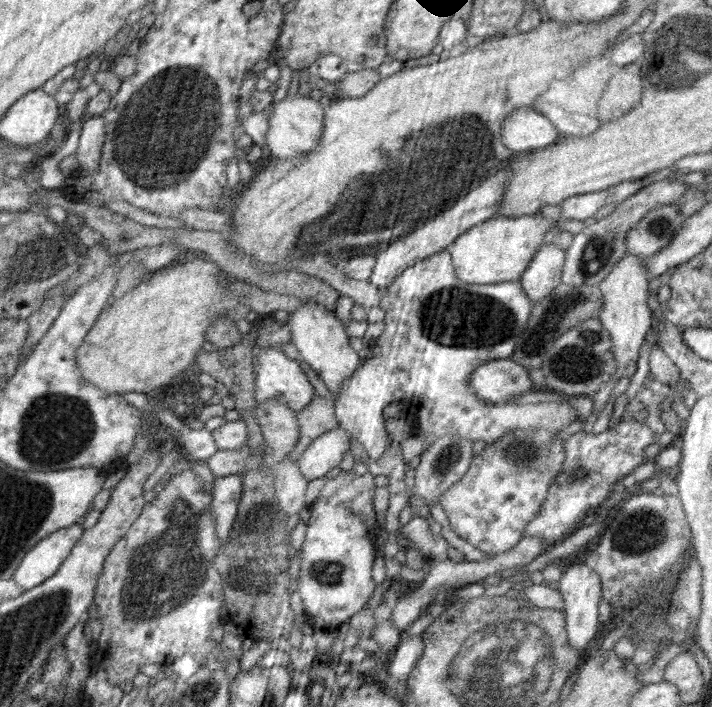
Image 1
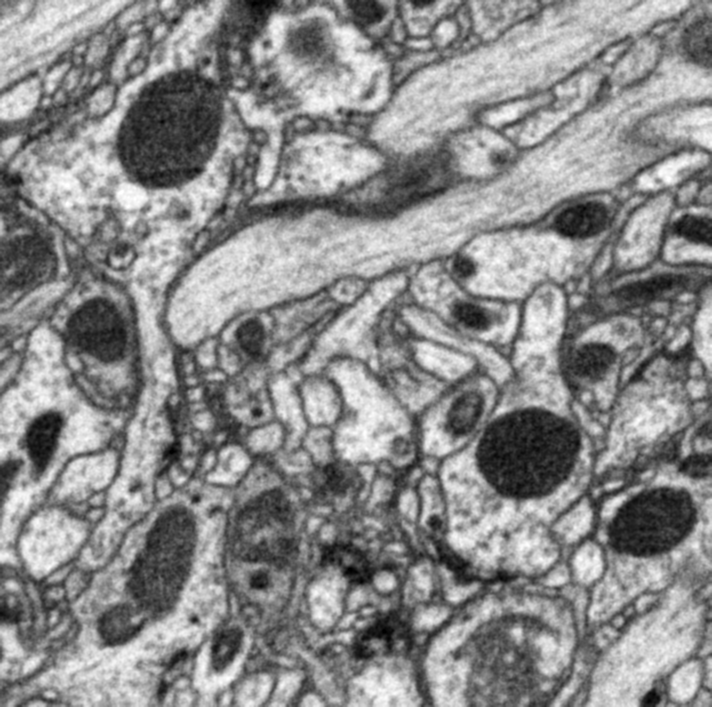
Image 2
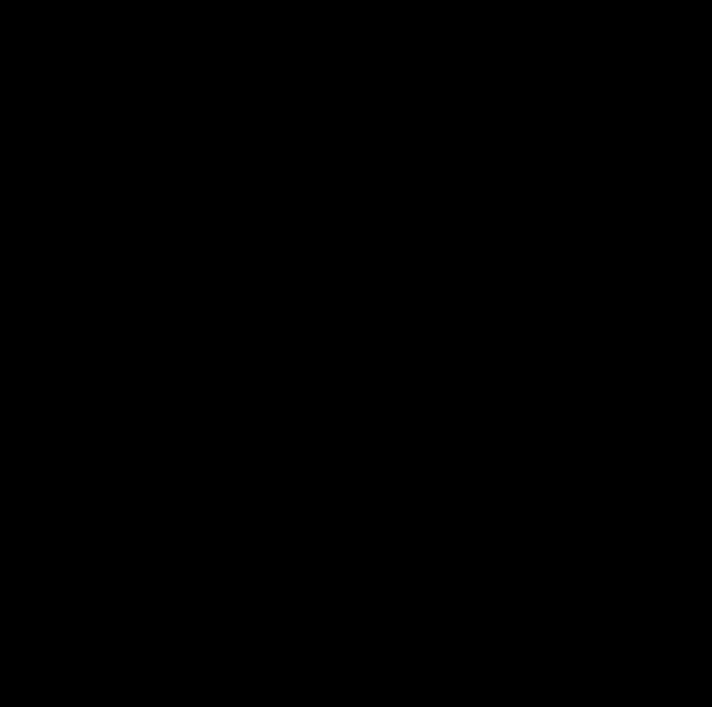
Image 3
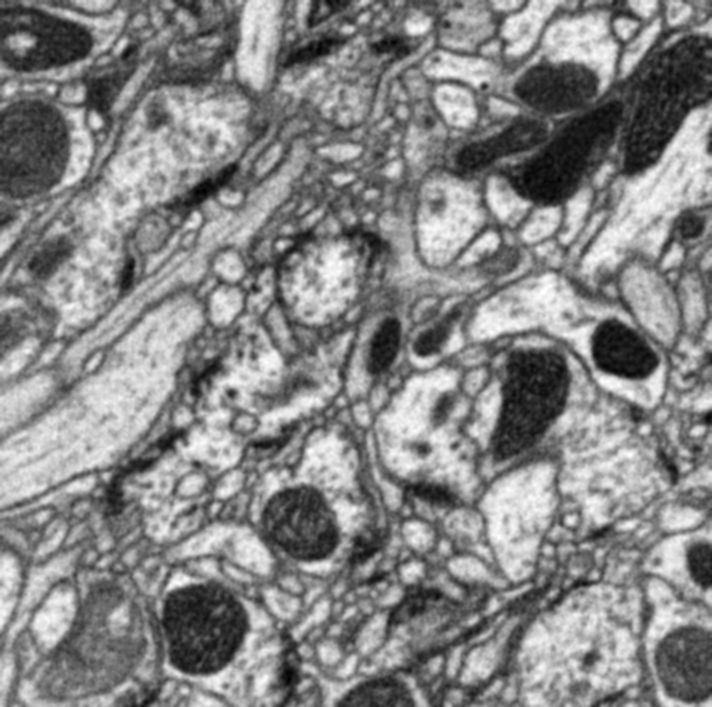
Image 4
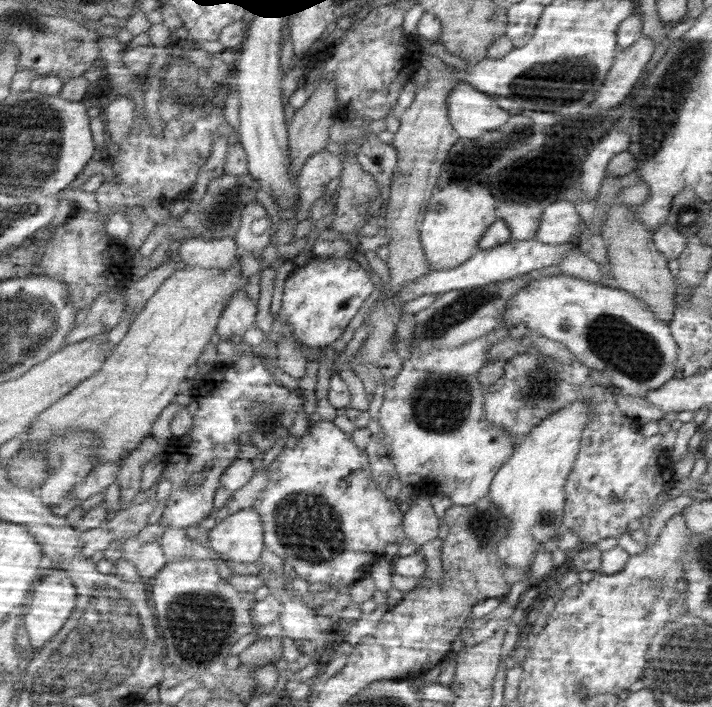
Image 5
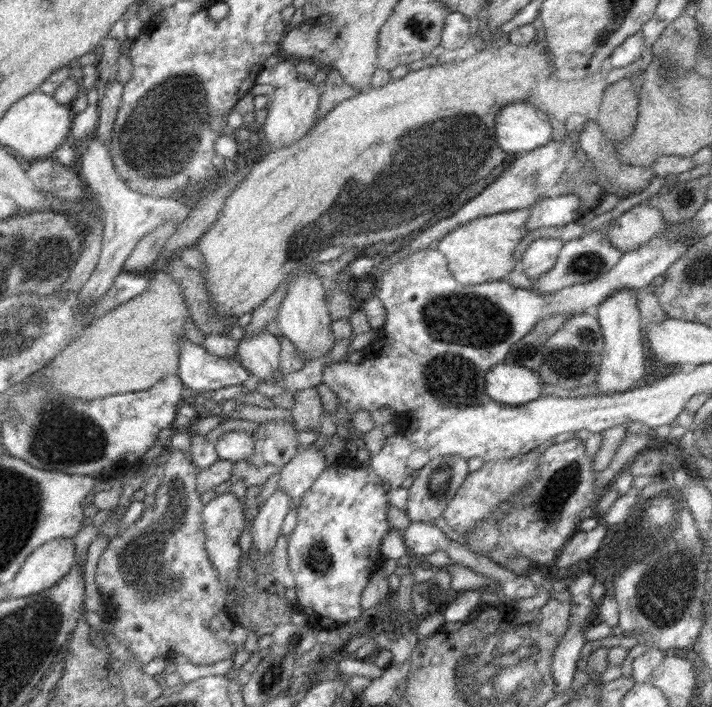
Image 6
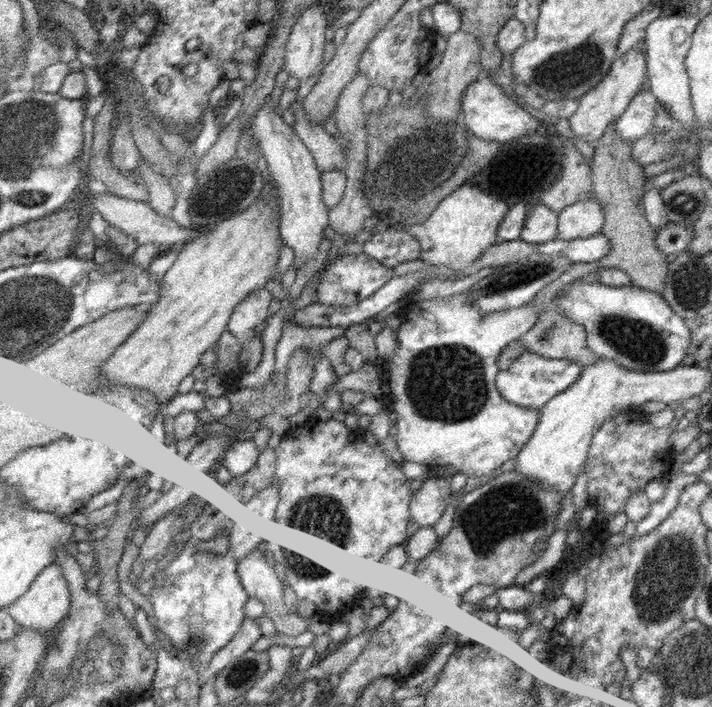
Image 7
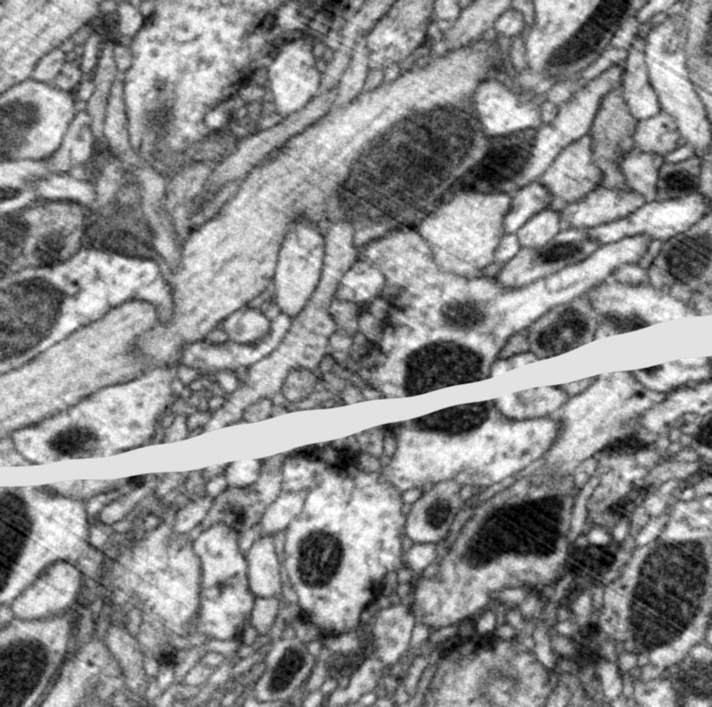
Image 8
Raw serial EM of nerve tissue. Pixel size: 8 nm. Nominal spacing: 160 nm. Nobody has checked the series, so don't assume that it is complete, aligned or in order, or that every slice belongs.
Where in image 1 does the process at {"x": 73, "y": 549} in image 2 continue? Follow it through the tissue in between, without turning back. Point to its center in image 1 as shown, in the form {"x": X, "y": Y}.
{"x": 46, "y": 556}

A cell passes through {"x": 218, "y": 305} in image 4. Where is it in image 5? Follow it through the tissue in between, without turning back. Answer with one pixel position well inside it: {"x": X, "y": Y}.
{"x": 240, "y": 313}

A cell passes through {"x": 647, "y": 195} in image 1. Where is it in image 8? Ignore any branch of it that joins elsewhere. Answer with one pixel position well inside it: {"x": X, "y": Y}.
{"x": 529, "y": 264}

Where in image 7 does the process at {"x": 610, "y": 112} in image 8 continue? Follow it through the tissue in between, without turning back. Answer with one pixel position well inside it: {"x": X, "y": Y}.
{"x": 618, "y": 180}

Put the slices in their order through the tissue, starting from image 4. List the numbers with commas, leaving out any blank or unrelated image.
4, 5, 7, 8, 6, 1, 2

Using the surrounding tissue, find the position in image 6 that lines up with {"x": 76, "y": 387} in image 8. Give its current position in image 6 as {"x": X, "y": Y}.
{"x": 78, "y": 396}

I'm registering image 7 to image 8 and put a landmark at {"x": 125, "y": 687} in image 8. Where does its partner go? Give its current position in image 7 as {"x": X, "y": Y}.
{"x": 118, "y": 679}

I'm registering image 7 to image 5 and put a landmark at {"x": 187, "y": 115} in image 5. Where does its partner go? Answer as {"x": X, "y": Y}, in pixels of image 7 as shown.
{"x": 192, "y": 106}

